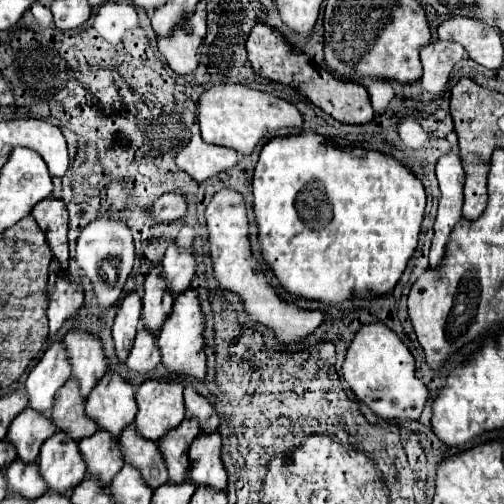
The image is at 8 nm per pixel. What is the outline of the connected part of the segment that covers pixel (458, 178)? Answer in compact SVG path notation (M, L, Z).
M449 152L441 156L437 162L437 180L439 180L439 210L437 210L437 220L435 220L435 236L429 252L431 268L441 264L445 258L447 250L447 240L449 234L453 232L455 224L461 220L461 206L463 206L463 180L465 172L461 168L461 160L455 152Z

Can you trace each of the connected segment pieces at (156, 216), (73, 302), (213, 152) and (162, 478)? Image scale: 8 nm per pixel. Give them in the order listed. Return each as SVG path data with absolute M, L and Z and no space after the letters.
M171 192L171 194L163 194L161 198L157 198L149 214L157 224L169 224L169 222L183 218L185 210L187 210L185 198L179 192Z
M61 274L55 282L53 292L49 294L49 308L47 308L49 336L55 336L57 330L63 326L63 322L73 318L81 306L83 306L81 286L69 284L65 274Z
M195 132L189 144L175 158L179 170L187 172L195 182L205 182L207 178L217 176L223 170L229 170L237 164L237 152L213 144L205 144Z
M135 424L123 430L119 444L121 444L121 454L123 462L137 468L139 474L143 476L145 484L151 490L157 490L167 482L167 472L165 464L161 460L161 452L157 450L155 442L147 442L145 438L137 438L139 434L135 432Z

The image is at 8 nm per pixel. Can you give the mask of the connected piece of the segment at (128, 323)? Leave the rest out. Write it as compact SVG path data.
M131 292L129 296L125 296L113 324L113 342L119 362L125 362L133 348L133 340L139 328L139 316L141 316L141 296L137 292Z

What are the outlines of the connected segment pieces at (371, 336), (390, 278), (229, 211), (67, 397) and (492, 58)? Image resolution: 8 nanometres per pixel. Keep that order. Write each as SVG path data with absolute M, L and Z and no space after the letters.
M379 322L367 324L355 334L343 364L343 378L357 400L367 404L383 420L417 420L429 396L425 384L415 378L415 358L409 348L393 330Z
M303 132L295 136L285 136L285 138L273 138L271 142L263 146L259 162L255 166L255 176L253 176L253 210L255 210L255 224L259 228L261 256L265 264L273 270L281 288L295 298L315 300L325 306L339 306L347 302L349 296L355 296L355 294L383 296L383 294L393 292L395 284L405 272L407 262L411 260L417 248L417 242L419 242L419 232L421 232L421 222L423 222L423 212L425 212L425 190L423 190L423 184L401 162L397 162L391 156L383 156L379 152L361 150L361 148L345 148L345 150L333 148L325 144L323 136L315 132Z
M221 190L217 192L205 208L205 220L209 230L209 256L213 262L213 278L217 280L219 288L225 292L233 292L241 298L245 314L249 322L263 324L273 330L275 338L281 344L289 344L295 340L305 340L315 332L315 328L323 322L323 314L319 310L309 312L297 306L285 304L275 290L267 284L263 272L257 268L255 258L251 256L249 246L249 222L245 214L245 200L235 190Z
M69 378L69 382L57 394L57 402L53 406L51 420L57 430L69 434L75 442L99 430L97 424L85 416L83 408L85 408L85 402L79 394L79 386L73 378Z
M453 16L439 24L437 28L439 40L451 40L459 42L471 60L485 68L499 68L503 60L503 42L501 34L491 26L485 24L481 18L465 18L465 16Z

